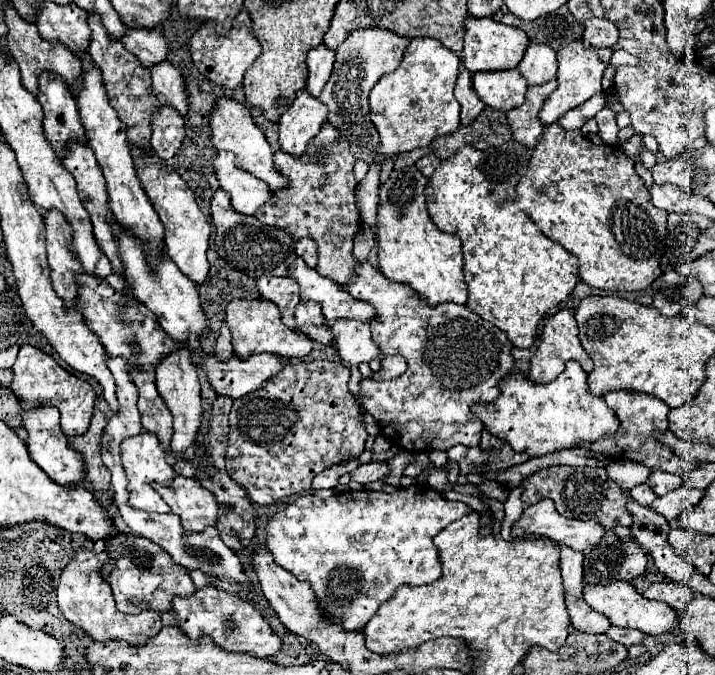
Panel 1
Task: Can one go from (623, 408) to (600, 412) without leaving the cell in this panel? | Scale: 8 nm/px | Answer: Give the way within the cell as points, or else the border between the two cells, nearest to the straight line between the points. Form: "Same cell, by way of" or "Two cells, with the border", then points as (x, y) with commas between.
Two cells, with the border (597, 440), (601, 440), (603, 436), (613, 436), (613, 434), (617, 433), (619, 427), (617, 417), (614, 415), (614, 411), (608, 407), (605, 396)

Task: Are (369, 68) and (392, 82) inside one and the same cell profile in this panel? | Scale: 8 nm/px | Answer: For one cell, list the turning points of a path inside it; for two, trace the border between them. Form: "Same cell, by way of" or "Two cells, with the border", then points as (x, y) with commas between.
Two cells, with the border (376, 160), (380, 138), (378, 130), (370, 121), (369, 94), (382, 75), (397, 69), (397, 66), (404, 58), (405, 50), (410, 45), (411, 40)

